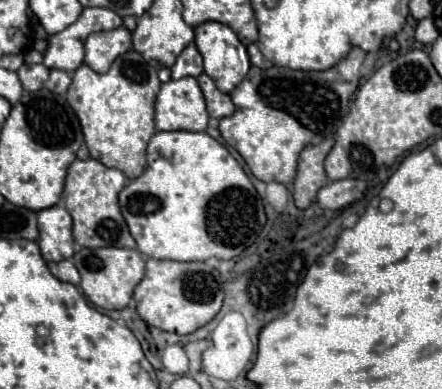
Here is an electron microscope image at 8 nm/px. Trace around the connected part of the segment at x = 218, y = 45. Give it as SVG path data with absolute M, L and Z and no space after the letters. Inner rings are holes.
M215 21L201 23L195 27L195 45L197 45L199 53L203 55L205 73L215 81L215 85L223 93L231 93L233 87L237 87L237 83L241 83L243 77L249 72L251 63L249 63L247 47L237 39L237 35L231 31L231 27L227 27L223 23L215 23Z

